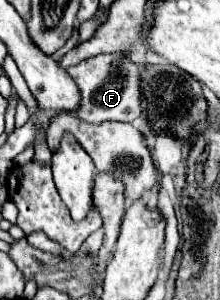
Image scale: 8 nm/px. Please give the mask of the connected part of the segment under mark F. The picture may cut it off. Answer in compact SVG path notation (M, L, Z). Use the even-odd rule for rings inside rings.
M105 53L85 59L79 65L69 67L67 73L71 75L71 79L75 79L81 93L79 111L71 111L71 115L87 123L103 123L103 121L131 123L141 115L139 69L133 67L133 63L129 63L129 59L125 59L121 53Z

